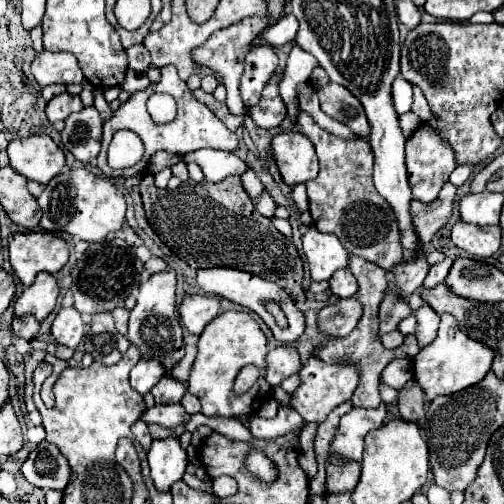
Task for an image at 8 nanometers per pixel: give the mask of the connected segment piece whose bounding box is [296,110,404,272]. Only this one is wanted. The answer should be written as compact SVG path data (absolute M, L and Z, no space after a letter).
M298 112L298 124L302 132L312 140L318 160L320 172L314 180L306 182L310 216L314 226L320 232L328 232L338 236L342 246L368 262L378 264L386 272L392 270L404 258L404 248L400 244L400 228L396 214L386 204L386 200L376 192L372 184L372 164L374 156L370 144L366 140L342 140L338 136L322 130L306 112Z

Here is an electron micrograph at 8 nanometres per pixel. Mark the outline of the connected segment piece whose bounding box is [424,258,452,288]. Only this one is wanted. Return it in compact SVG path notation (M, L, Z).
M444 258L440 264L430 266L430 272L428 272L426 280L424 280L424 286L426 286L426 288L432 288L432 286L444 282L444 278L446 278L450 266L452 266L452 258Z

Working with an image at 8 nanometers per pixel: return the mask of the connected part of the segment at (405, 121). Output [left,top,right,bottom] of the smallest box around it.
[400,112,422,136]

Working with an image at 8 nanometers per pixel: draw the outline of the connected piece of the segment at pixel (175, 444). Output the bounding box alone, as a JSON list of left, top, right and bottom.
[148,436,188,492]

